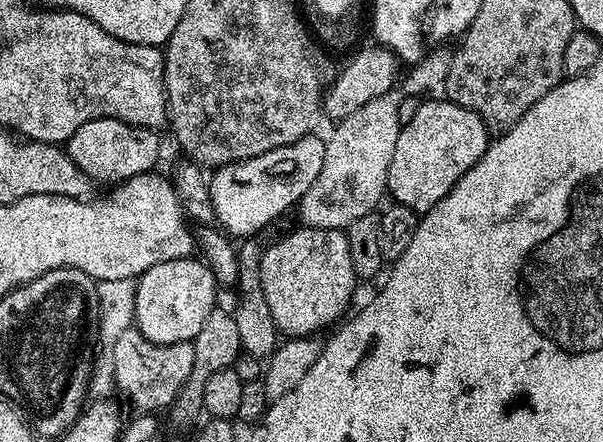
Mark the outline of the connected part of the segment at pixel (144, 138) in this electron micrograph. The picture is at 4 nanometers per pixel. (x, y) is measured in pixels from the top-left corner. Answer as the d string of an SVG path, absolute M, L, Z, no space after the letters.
M98 118L81 124L81 128L77 128L77 132L67 139L65 149L75 161L75 167L85 172L92 183L122 184L138 174L150 174L158 167L155 165L161 160L159 136L145 126L130 126L116 118Z

